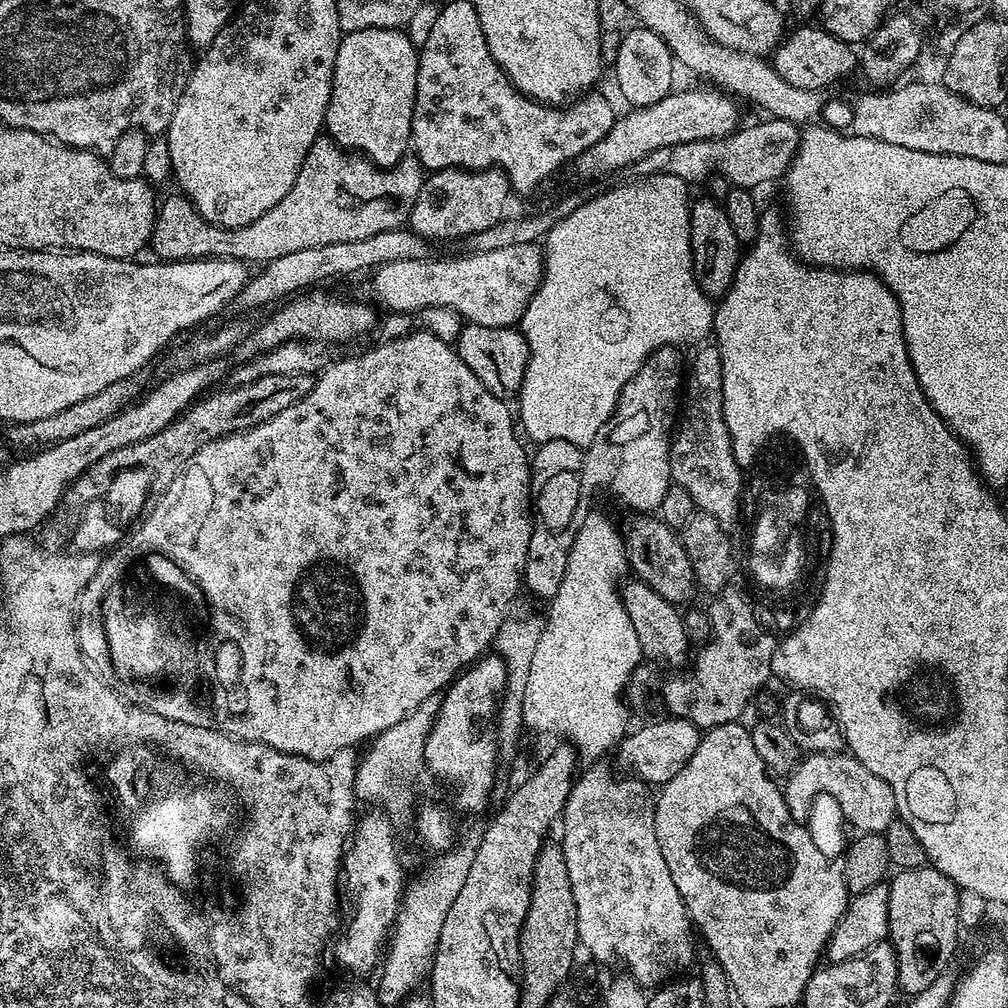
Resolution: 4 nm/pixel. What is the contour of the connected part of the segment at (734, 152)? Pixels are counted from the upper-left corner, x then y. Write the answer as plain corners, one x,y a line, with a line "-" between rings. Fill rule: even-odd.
769,117
764,122
739,127
728,136
718,139
695,140
694,142
676,143
674,146
654,150
632,164
631,173
638,178
654,174
666,174
680,177
687,184
707,181
713,174
725,177
737,188
756,189
777,178
781,179
792,164
800,145
799,127
788,120

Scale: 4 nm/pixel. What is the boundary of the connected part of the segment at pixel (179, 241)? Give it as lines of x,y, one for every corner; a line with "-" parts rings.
321,134
314,146
310,146
302,162
302,170
298,170
298,178
294,186
290,186
290,194
286,194
286,198
282,198
282,202
278,202
274,210
266,210
262,218
250,222
250,226
219,228
217,224
206,222
206,218
198,214
187,196
175,194
176,196
168,196
165,200
163,197
156,209
150,252
156,255
153,257
164,262
221,256
227,260
242,260
252,266
263,266
274,258
294,254
294,250
310,250
310,246
330,246
334,242
358,242
358,238
370,238
374,234
405,227
408,215
414,210
414,202
418,202
423,181
424,169
415,155
405,155
393,168
380,168
368,157
340,148
327,135

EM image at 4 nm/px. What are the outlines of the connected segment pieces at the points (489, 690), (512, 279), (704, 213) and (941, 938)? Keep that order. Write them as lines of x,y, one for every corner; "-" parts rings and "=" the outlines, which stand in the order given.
488,654
475,661
448,685
440,701
440,709
432,728
428,731
424,747
424,763
427,771
434,772
438,779
456,787
456,800
464,812
480,812
488,804
488,794
494,780
494,768
498,761
498,745
494,725
498,705
503,697
508,678
504,670
504,660
499,654
=
532,243
526,245
507,246
496,250
485,250
482,253
468,252
463,254
457,260
434,260
434,258
427,258
422,260
399,260
398,262
390,262
384,264
381,268
375,269
371,273
372,292
376,295
375,303
381,309
388,312
406,312
409,314
419,314
424,308
433,308
434,306
450,306
454,310
458,310
458,314
464,317
465,321
470,324
477,324
478,326
498,326
499,328
513,327
519,321
521,314
526,310
526,306
532,301
534,293
540,289
540,281
544,279
544,254
539,243
=
702,194
693,202
686,223
691,236
693,272
698,286
709,298
726,295
740,265
742,242
734,234
734,226
730,226
723,203
712,200
708,194
=
905,868
895,873
888,884
890,894
890,918
888,940
896,951
898,966
897,989
911,998
922,994
934,978
946,970
956,959
956,947
960,944
962,929
958,916
961,889
946,874
936,868

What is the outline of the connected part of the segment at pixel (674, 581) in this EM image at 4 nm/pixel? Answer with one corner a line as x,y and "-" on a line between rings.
636,514
626,528
626,547
628,562
635,579
650,586
662,598
677,606
683,606
695,592
698,585
694,578
694,570
690,566
690,558
684,549
683,539
671,527
671,523
660,519
656,514

